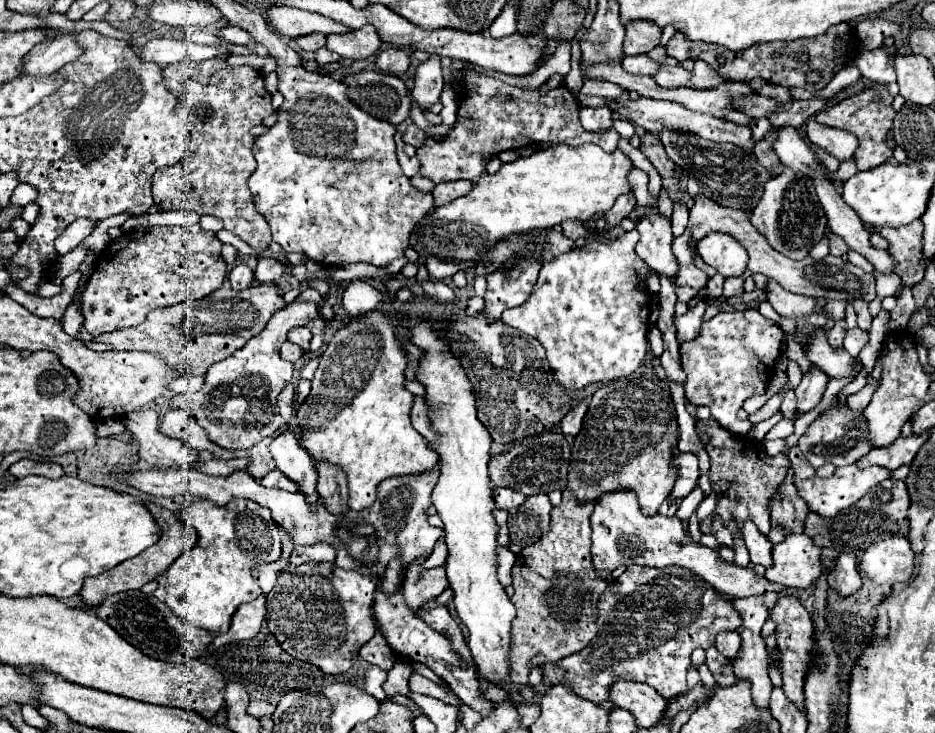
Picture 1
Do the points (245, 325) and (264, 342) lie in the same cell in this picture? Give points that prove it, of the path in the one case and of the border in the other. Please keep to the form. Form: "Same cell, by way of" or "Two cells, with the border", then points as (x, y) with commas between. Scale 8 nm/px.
Two cells, with the border (224, 359), (240, 351), (248, 343), (248, 340), (251, 340), (256, 334), (260, 334), (264, 330), (270, 318), (276, 312), (285, 308)

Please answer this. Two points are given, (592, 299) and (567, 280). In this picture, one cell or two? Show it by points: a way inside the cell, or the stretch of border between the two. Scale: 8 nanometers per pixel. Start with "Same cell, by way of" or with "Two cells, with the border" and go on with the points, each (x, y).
Same cell, by way of (573, 296)

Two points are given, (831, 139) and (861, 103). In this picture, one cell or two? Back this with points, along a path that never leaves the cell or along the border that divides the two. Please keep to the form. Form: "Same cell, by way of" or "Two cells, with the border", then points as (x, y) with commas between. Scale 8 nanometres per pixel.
Two cells, with the border (813, 119), (824, 126), (845, 130), (856, 136), (859, 140), (859, 148), (856, 150), (853, 159)

